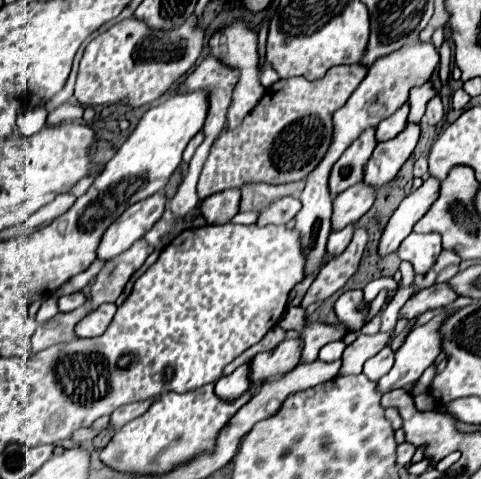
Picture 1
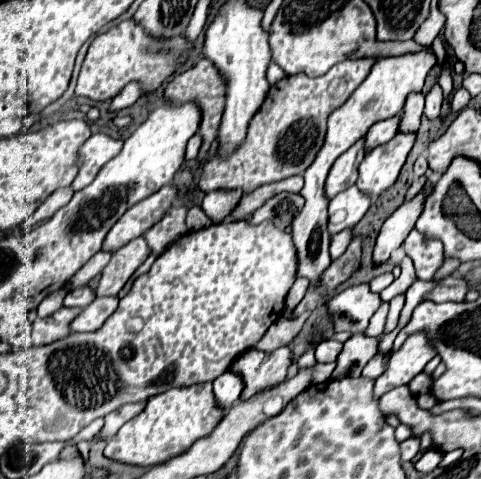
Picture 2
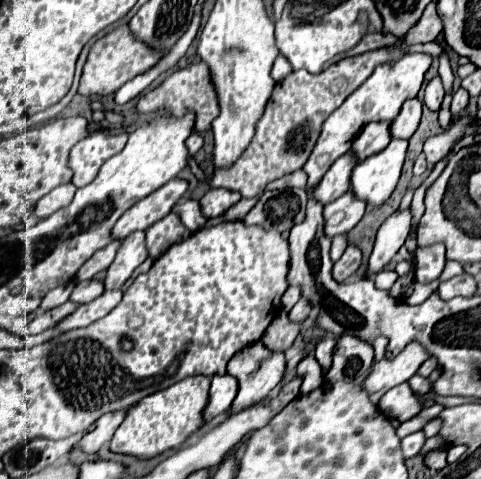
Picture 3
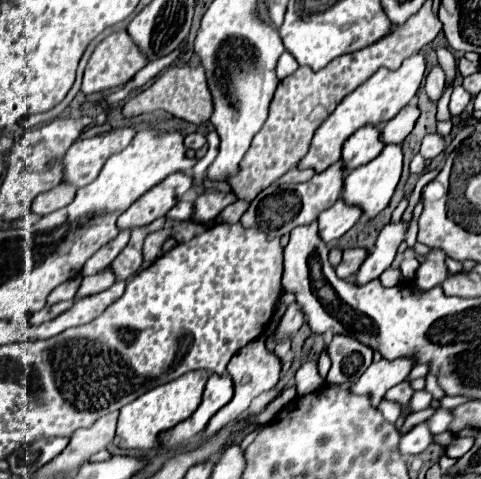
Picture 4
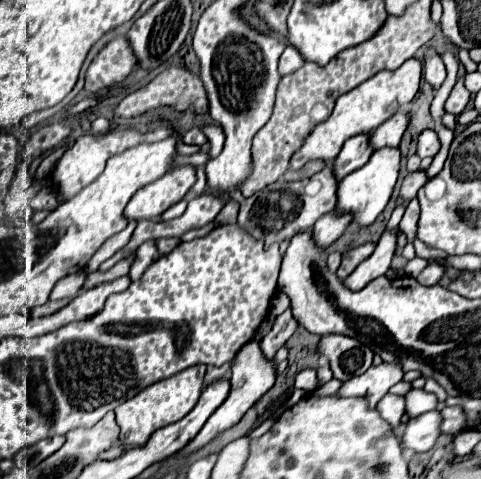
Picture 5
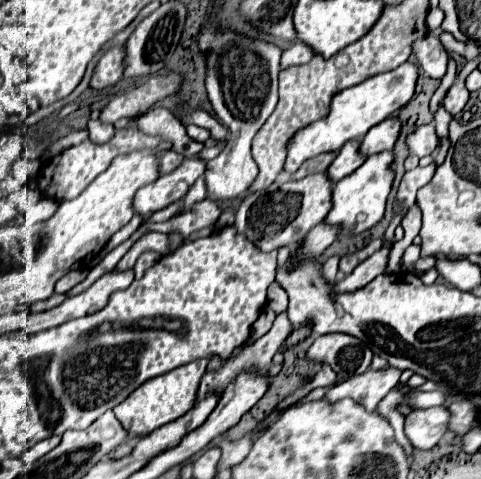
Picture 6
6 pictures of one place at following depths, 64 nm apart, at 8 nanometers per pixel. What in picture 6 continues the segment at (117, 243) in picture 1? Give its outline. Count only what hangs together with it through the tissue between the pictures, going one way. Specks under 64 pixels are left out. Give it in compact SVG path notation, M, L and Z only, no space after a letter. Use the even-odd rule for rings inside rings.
M198 156L184 158L184 162L170 174L160 176L156 182L140 188L134 196L134 208L138 214L148 216L168 204L180 200L190 186L204 174L206 162Z

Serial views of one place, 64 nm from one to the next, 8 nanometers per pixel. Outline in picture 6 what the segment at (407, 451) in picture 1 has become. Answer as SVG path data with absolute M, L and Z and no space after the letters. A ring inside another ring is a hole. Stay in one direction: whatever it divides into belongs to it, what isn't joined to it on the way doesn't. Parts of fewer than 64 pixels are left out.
M446 406L412 410L406 416L404 432L414 448L430 450L448 432L448 420L450 410Z

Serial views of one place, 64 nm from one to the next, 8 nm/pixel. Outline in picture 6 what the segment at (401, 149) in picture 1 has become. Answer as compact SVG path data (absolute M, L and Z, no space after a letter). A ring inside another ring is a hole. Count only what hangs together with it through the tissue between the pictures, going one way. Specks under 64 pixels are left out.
M392 150L370 156L350 176L346 176L338 184L334 184L332 208L324 222L330 226L338 226L342 232L348 232L348 234L362 234L362 232L370 230L372 226L376 226L384 216L386 198L390 194L392 180L394 180L394 170L390 170L392 160L394 160Z

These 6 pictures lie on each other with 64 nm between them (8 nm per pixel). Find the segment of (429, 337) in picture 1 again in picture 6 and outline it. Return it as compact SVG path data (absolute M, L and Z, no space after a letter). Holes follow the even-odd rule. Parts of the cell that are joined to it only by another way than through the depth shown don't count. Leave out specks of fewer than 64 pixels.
M388 368L382 372L368 370L360 376L352 376L348 380L338 382L332 386L324 400L326 402L338 402L344 398L352 398L360 406L364 406L368 412L374 412L378 402L398 384L400 380L400 370L398 368Z

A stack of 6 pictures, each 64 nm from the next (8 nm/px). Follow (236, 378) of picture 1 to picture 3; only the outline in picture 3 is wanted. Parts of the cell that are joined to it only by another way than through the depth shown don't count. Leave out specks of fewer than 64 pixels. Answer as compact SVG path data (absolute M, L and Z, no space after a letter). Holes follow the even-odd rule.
M224 374L224 376L212 376L212 384L210 384L210 396L208 396L208 404L202 410L202 418L204 422L210 422L212 418L220 416L222 412L226 412L232 404L236 396L236 378Z

